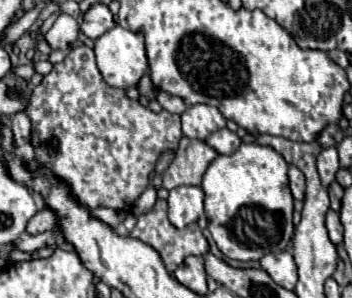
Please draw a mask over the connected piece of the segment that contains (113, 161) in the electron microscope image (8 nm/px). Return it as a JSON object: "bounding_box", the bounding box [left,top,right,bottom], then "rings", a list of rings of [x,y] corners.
{"bounding_box":[25,47,181,211],"rings":[[[73,47],[69,55],[53,65],[51,73],[31,91],[25,113],[31,119],[31,145],[35,157],[27,161],[29,171],[49,169],[61,179],[79,205],[87,209],[111,207],[131,211],[133,203],[149,185],[149,173],[159,155],[179,145],[181,119],[169,111],[153,113],[139,101],[103,83],[91,47]]]}

